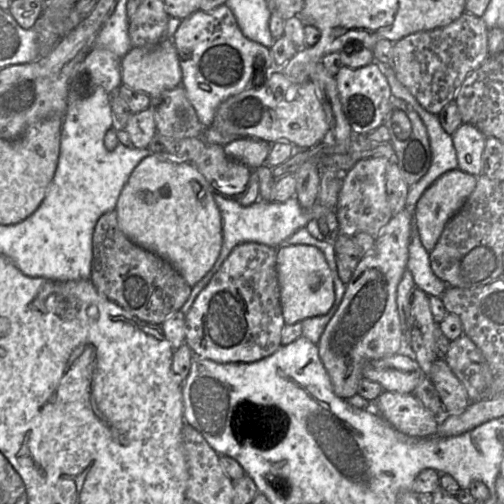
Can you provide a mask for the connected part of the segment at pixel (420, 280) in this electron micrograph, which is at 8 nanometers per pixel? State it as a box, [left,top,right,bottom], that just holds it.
[407,216,447,297]

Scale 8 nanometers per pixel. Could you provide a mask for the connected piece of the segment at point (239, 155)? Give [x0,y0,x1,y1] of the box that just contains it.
[223,138,271,170]

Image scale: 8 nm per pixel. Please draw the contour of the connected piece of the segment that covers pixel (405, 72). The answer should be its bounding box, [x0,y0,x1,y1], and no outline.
[394,12,489,115]

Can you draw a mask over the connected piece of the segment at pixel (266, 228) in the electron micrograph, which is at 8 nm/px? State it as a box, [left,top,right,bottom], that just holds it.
[180,193,335,315]

